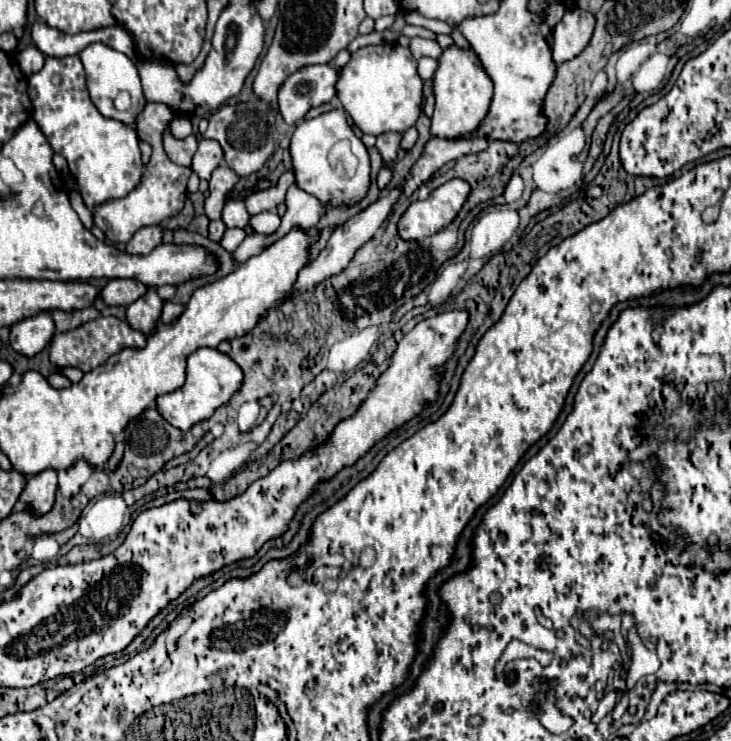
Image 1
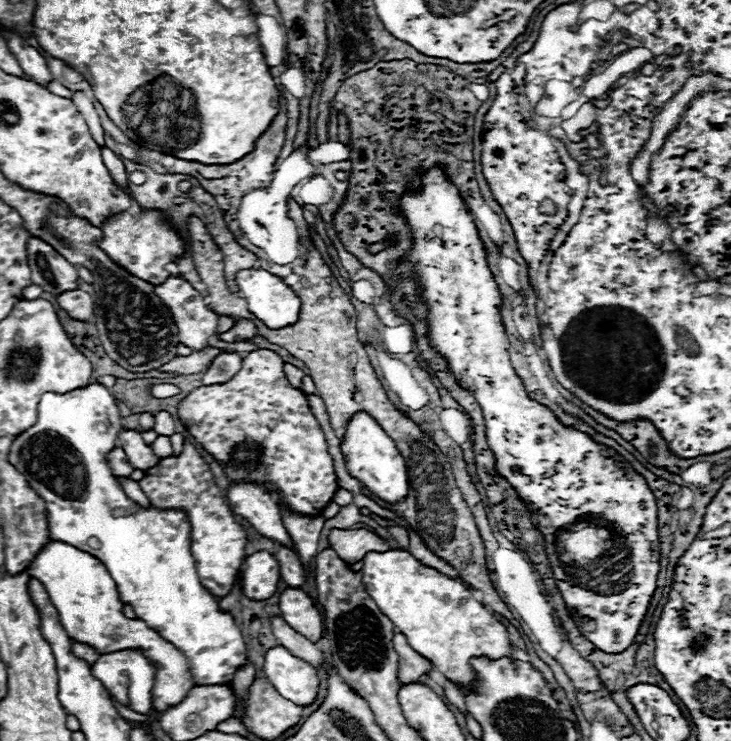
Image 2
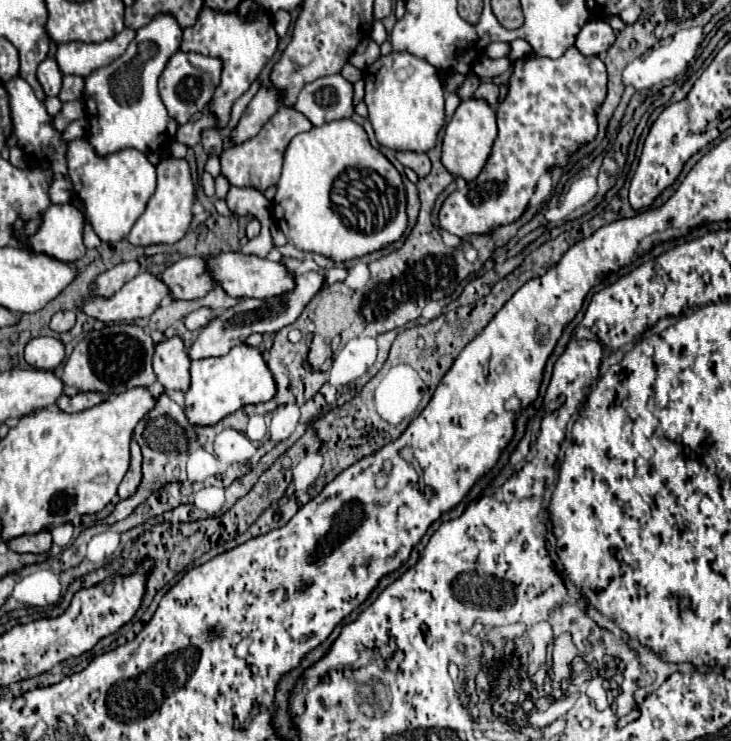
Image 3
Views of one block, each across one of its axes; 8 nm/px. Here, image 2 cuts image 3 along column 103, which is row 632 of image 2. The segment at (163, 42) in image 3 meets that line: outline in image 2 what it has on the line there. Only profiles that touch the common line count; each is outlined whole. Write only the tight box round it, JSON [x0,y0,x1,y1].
[28,542,196,712]

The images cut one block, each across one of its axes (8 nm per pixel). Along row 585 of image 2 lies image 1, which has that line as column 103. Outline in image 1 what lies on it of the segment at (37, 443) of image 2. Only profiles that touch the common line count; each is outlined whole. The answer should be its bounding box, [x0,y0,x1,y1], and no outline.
[28,56,142,210]

